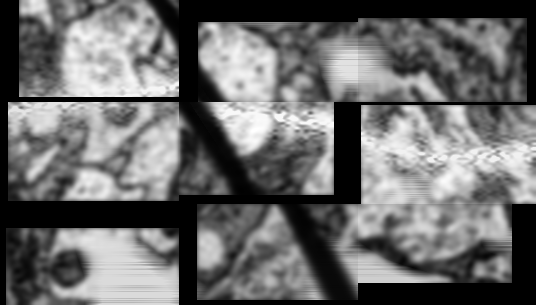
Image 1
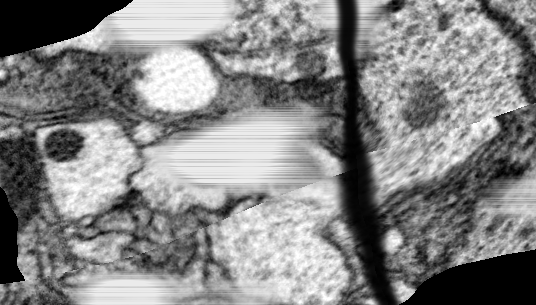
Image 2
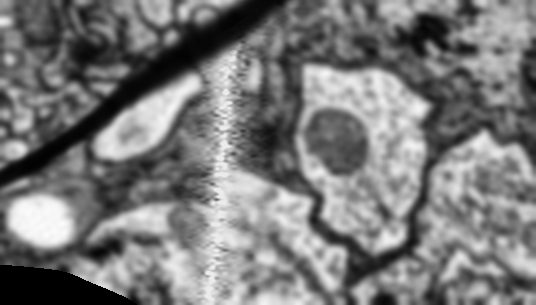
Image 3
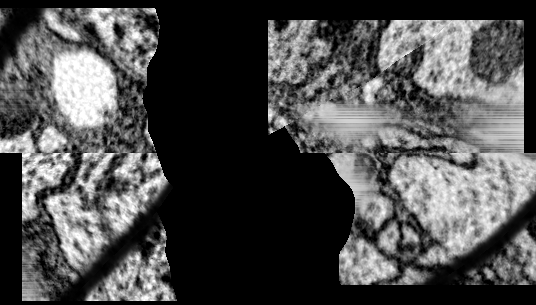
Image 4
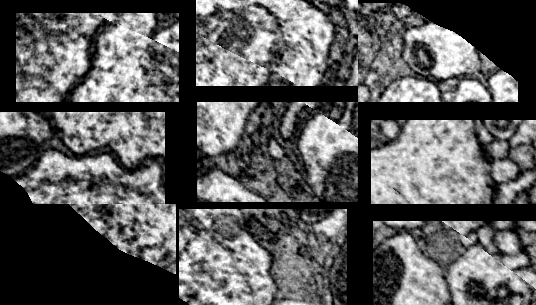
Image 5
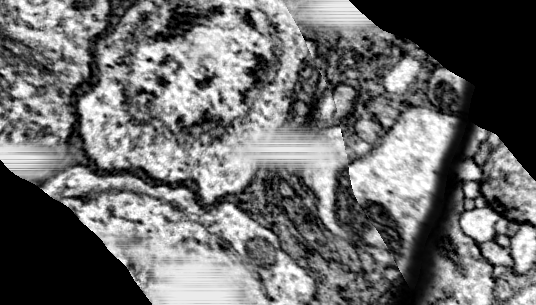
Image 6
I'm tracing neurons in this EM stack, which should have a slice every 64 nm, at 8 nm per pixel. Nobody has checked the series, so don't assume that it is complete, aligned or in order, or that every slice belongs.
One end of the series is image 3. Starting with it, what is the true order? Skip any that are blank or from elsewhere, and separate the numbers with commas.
3, 4, 2, 5, 1, 6

